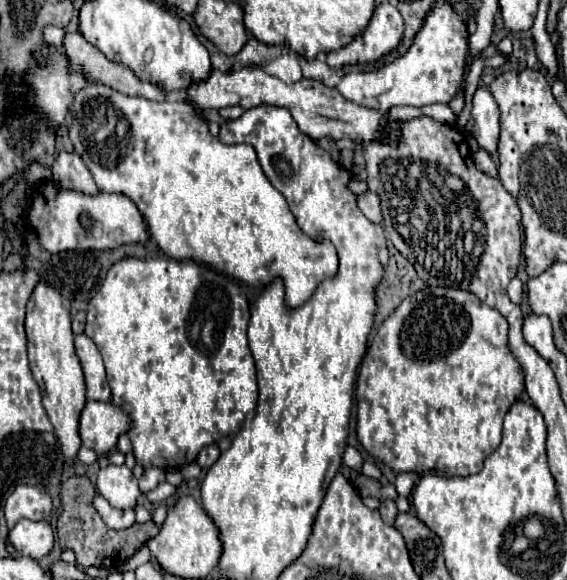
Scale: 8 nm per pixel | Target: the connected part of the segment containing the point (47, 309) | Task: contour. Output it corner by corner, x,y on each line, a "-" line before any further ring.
40,282
32,294
30,308
26,312
26,334
28,334
28,358
30,370
42,390
42,404
54,426
60,450
64,458
76,460
82,446
78,424
80,412
86,404
86,384
80,368
80,360
74,352
74,336
70,330
70,312
62,306
62,296
58,290
48,288

